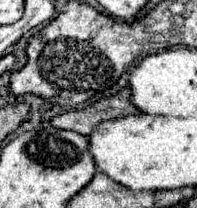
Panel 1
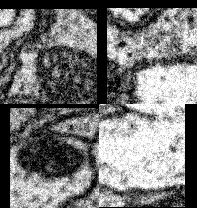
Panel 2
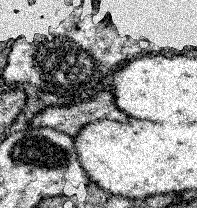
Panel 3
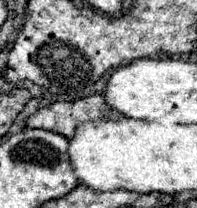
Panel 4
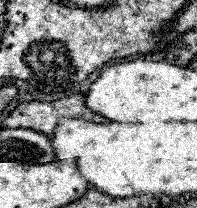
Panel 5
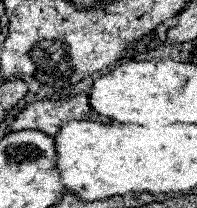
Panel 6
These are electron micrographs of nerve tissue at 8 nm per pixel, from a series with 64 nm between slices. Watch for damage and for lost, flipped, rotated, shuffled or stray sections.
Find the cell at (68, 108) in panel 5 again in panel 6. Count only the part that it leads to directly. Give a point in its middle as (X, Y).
(49, 117)

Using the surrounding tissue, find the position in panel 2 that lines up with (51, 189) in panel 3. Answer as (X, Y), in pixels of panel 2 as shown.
(56, 195)

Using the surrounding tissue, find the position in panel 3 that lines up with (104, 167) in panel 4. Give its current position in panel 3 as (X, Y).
(105, 172)

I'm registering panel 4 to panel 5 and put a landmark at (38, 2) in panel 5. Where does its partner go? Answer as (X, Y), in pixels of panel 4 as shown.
(47, 3)

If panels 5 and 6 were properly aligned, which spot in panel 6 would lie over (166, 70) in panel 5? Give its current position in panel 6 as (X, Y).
(176, 67)

